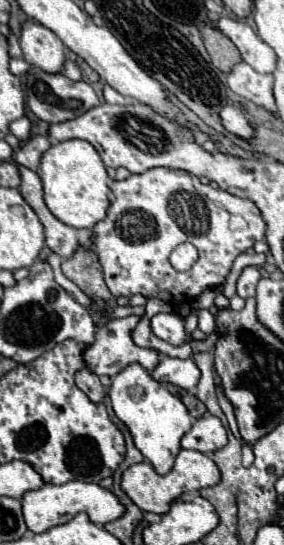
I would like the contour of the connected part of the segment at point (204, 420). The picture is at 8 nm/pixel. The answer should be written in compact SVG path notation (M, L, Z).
M210 413L194 421L192 429L182 437L184 449L194 449L200 453L214 453L228 443L226 429L222 421Z

